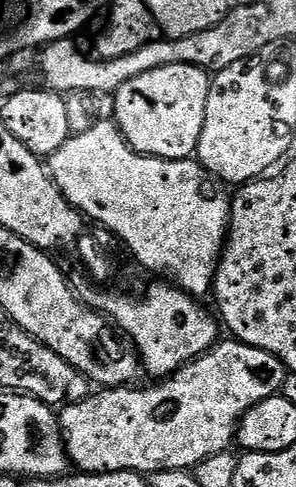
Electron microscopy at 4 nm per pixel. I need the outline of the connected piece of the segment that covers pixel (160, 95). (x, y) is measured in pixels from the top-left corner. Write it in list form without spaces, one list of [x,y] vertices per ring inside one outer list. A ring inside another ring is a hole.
[[[168,64],[152,72],[128,80],[114,91],[114,117],[126,142],[137,154],[147,154],[149,158],[166,158],[169,162],[189,158],[197,151],[200,132],[204,128],[204,108],[208,108],[208,92],[211,75],[198,66],[188,64]]]

